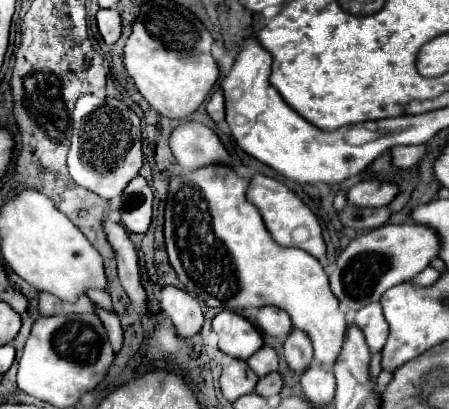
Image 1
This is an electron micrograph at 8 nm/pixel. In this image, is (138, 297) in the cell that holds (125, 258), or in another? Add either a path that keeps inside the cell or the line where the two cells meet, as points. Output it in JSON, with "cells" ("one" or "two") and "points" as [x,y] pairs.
{"cells":"one","points":[[132,277]]}

